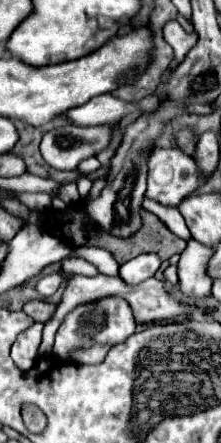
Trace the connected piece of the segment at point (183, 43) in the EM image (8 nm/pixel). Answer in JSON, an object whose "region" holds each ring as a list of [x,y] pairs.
{"region":[[[171,20],[171,22],[165,24],[165,28],[163,28],[163,38],[165,38],[167,44],[175,50],[175,60],[173,60],[173,62],[169,64],[169,68],[163,72],[161,82],[171,78],[171,72],[183,62],[183,58],[187,56],[187,52],[189,52],[189,50],[195,46],[195,42],[197,42],[195,32],[187,34],[187,32],[177,24],[177,20]]]}

